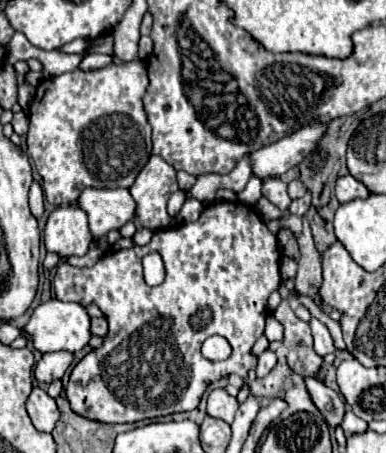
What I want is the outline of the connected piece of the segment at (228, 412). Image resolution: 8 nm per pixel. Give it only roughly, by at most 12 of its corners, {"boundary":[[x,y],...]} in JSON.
{"boundary":[[226,390],[210,392],[208,414],[230,424],[238,400]]}

